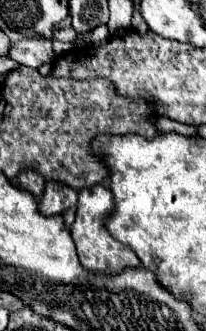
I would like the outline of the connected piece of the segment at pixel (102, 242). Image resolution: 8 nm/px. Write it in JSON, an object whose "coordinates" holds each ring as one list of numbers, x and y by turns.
{"coordinates":[[98,184,98,186,82,190,80,200,78,200,76,220,70,226,70,232,72,232,72,240,76,244,78,258,80,258,82,266,86,266,88,270,100,270,100,272,106,272,106,274,118,274,120,270,124,270,128,266,138,266,140,260,132,252,132,248,124,246,122,242,118,242,118,240,114,240,110,236,110,232,106,230,108,212,114,212,114,198,110,194,110,188]]}

